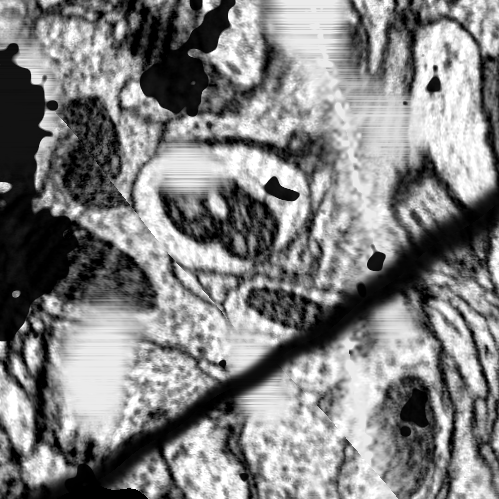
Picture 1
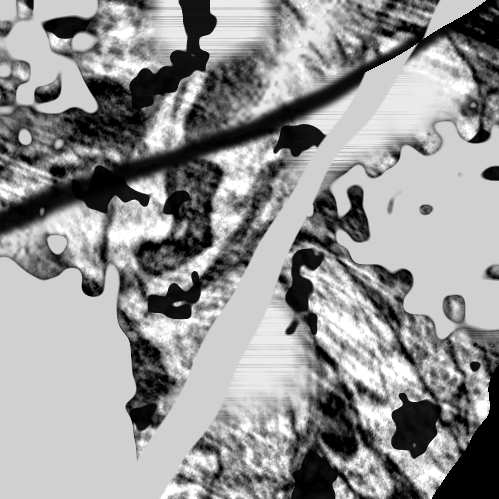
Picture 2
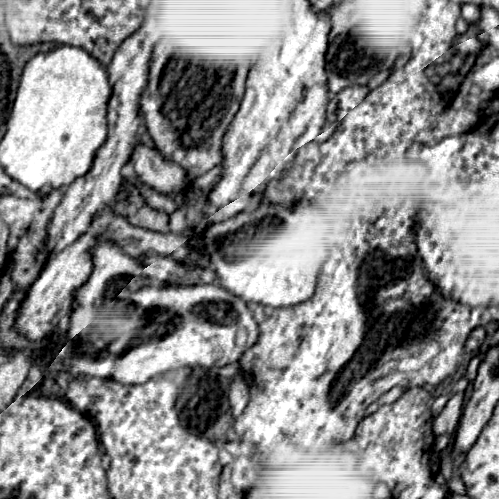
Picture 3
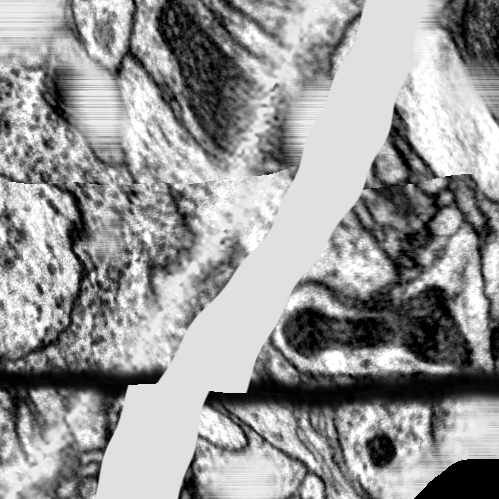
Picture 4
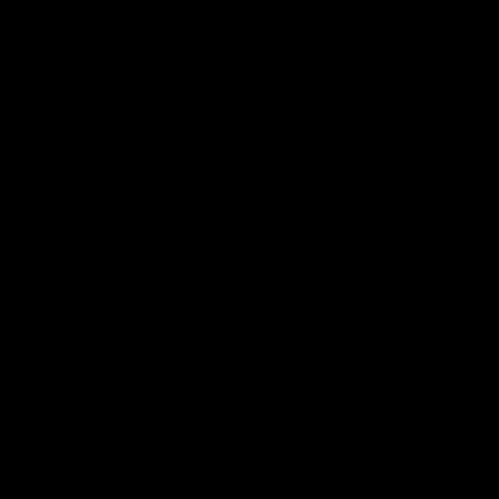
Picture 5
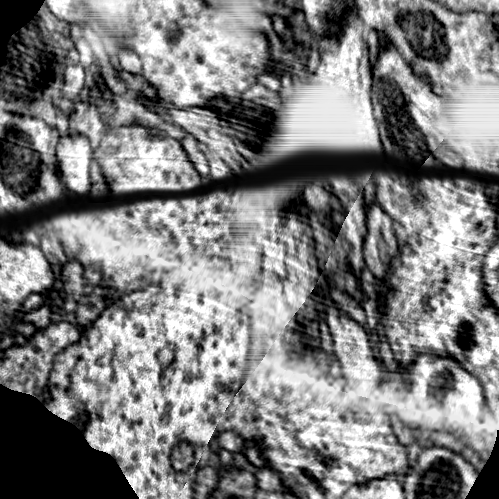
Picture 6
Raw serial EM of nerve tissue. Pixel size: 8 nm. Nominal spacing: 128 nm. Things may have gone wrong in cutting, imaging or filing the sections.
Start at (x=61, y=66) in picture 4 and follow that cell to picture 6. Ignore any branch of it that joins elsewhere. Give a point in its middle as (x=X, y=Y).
(x=351, y=346)

